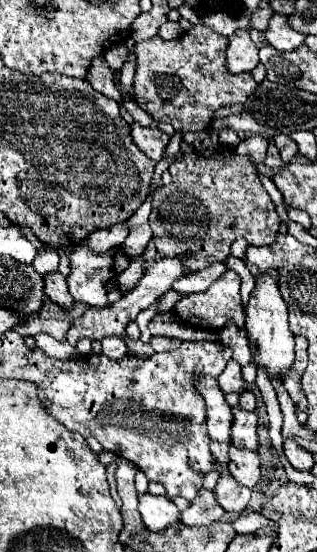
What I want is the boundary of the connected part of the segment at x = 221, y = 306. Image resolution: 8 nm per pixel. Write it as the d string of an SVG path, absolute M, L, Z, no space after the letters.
M227 269L207 291L203 293L193 293L183 297L179 303L175 303L173 307L173 315L181 321L187 321L187 325L191 327L199 327L205 331L219 331L223 329L229 321L233 321L239 329L245 327L245 313L243 313L243 305L241 305L241 279L235 271Z

